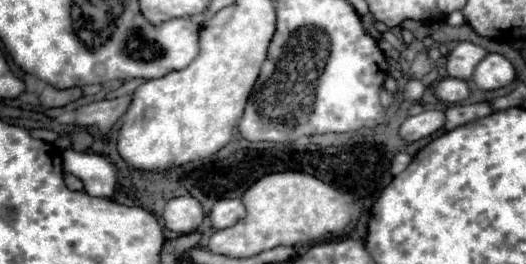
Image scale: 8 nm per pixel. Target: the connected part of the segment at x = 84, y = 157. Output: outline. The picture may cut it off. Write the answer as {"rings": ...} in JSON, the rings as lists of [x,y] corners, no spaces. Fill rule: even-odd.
{"rings":[[[65,150],[63,170],[77,176],[83,182],[87,194],[99,198],[113,198],[115,182],[117,182],[115,168],[105,156],[93,152]]]}

